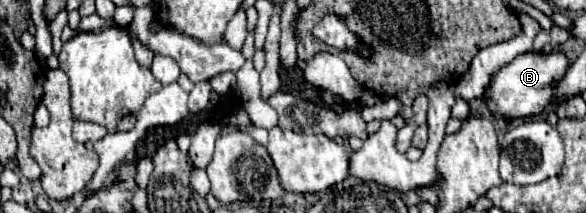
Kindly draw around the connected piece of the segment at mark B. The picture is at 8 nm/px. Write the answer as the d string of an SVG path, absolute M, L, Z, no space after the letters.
M526 52L522 56L516 56L510 64L500 68L492 76L484 94L484 102L488 110L498 118L500 116L528 118L528 116L540 114L550 104L554 88L558 80L564 76L566 68L568 68L568 58L562 52L552 52L552 54Z

